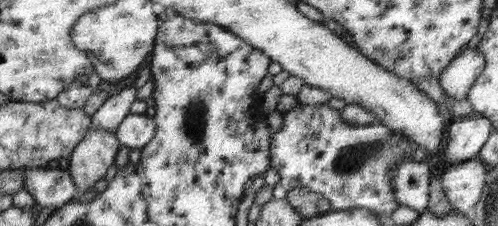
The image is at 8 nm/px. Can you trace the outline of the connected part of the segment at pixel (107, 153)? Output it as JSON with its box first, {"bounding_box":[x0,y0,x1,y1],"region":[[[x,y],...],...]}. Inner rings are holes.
{"bounding_box":[68,129,119,191],"region":[[[103,129],[87,132],[85,140],[68,158],[69,173],[76,186],[85,191],[93,190],[94,184],[104,179],[109,167],[113,166],[119,147],[116,132]]]}

